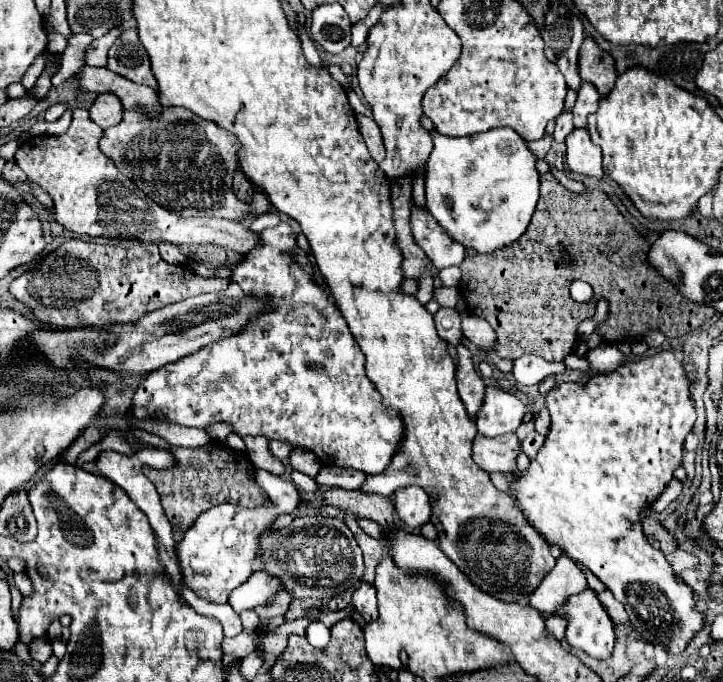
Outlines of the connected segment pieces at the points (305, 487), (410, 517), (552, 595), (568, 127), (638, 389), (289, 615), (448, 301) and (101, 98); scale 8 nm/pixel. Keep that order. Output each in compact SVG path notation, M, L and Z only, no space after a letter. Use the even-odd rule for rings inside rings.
M294 470L290 476L292 476L292 482L294 482L302 492L306 492L306 494L318 494L318 484L314 482L314 478L310 478L310 476L302 474L302 472L296 472L296 470Z
M406 486L396 490L394 508L408 528L420 528L430 520L430 494L420 486Z
M560 556L554 570L528 598L528 606L536 608L544 616L550 616L562 608L572 594L580 594L586 588L586 576L582 574L580 566L576 566L568 556Z
M566 112L566 114L558 116L558 118L556 118L554 140L556 140L556 142L564 142L564 140L566 140L566 136L568 136L572 130L574 130L574 126L572 126L572 114L570 114L570 112Z
M662 350L662 352L656 352L654 356L644 356L638 362L624 364L624 366L620 366L620 370L614 370L610 374L596 374L596 376L588 378L588 382L584 382L584 384L580 384L580 382L562 382L560 386L556 386L554 390L548 392L546 408L548 408L550 418L552 418L546 442L540 448L540 452L530 460L528 470L524 470L524 472L516 470L514 472L514 482L510 482L510 492L516 496L516 502L522 508L524 518L536 528L536 532L540 536L544 536L544 540L550 546L562 548L564 554L568 554L574 562L590 568L590 572L614 594L614 598L624 604L630 622L642 634L644 640L648 640L652 644L660 644L664 648L670 648L672 652L682 652L686 648L686 644L690 642L690 638L694 636L694 632L704 626L704 614L694 608L694 592L686 584L676 580L676 574L670 568L670 564L666 562L664 554L646 540L646 536L642 532L642 526L638 522L640 512L650 508L650 504L662 494L662 490L672 480L674 470L682 464L682 444L684 444L684 438L690 434L690 430L692 430L692 426L696 422L696 410L694 410L692 400L690 400L690 382L686 378L682 362L676 360L674 352Z
M294 600L288 608L288 612L284 614L284 620L290 622L290 620L296 620L296 618L302 618L302 616L306 616L308 610L320 608L320 606L322 606L322 602L314 602L314 600Z
M440 288L434 290L434 298L440 302L440 306L454 306L454 298L460 298L458 288Z
M104 92L104 94L98 94L94 106L90 108L90 118L102 128L110 128L110 126L116 126L120 122L120 112L122 112L122 104L118 100L118 96L110 94L110 92Z

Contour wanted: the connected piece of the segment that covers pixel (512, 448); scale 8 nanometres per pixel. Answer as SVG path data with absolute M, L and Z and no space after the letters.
M502 434L496 438L476 436L476 446L472 448L474 462L486 472L508 472L516 470L516 454L520 442L514 434Z

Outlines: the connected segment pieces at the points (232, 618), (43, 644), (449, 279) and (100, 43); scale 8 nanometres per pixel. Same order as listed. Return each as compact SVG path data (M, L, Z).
M182 590L182 598L184 598L184 602L186 602L190 608L194 608L196 612L206 614L206 616L214 616L214 618L224 626L224 634L226 634L228 638L238 636L238 634L242 632L240 618L238 618L238 614L232 610L230 604L210 604L210 602L204 602L202 598L192 596L190 590Z
M34 638L34 642L30 644L30 656L32 660L48 660L52 656L52 646L48 642L48 638Z
M452 266L452 268L440 270L440 280L442 280L444 286L458 286L458 282L460 282L460 268Z
M112 28L106 36L98 38L98 40L92 40L92 44L86 48L86 58L84 62L88 66L106 66L106 54L108 54L108 48L112 46L112 42L118 38L118 28Z

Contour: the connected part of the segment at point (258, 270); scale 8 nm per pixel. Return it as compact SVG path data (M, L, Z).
M284 222L260 234L260 246L244 256L244 262L234 270L232 280L236 280L248 296L256 296L270 308L256 314L240 332L220 338L194 354L146 374L132 398L132 418L136 422L150 418L164 422L174 420L182 426L200 430L210 424L226 422L234 424L234 433L240 437L251 435L280 440L294 448L314 452L324 464L332 462L364 474L380 474L400 450L404 422L394 408L382 404L378 390L366 376L364 354L360 346L356 346L356 338L352 338L340 310L336 310L328 294L316 284L316 278L292 260L290 250L294 246L296 236Z

